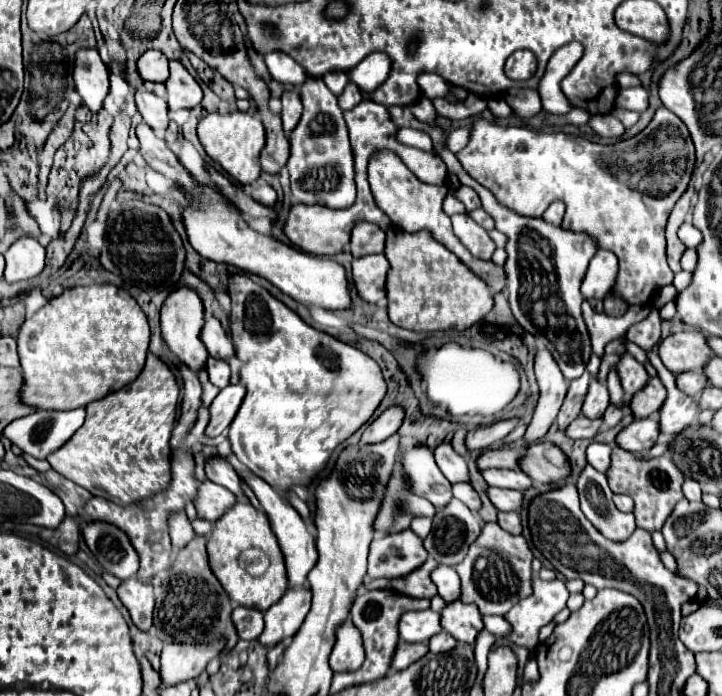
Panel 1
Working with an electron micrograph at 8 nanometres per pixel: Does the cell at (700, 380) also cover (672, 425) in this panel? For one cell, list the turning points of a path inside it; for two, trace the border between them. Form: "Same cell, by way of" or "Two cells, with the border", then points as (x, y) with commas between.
Two cells, with the border (675, 376), (676, 385), (684, 393), (687, 393), (689, 396), (695, 398)

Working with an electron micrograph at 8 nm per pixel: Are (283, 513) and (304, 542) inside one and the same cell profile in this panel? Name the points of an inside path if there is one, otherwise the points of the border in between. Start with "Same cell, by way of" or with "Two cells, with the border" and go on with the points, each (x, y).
Same cell, by way of (296, 526)

